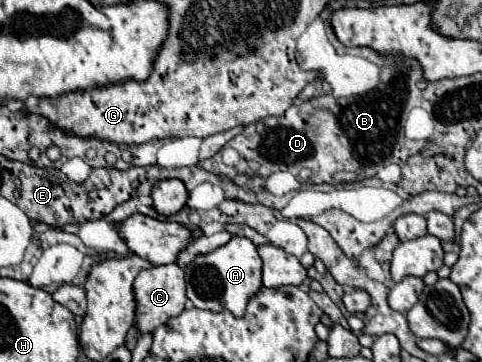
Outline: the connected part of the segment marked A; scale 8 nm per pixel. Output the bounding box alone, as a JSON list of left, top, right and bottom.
[186,236,262,318]

